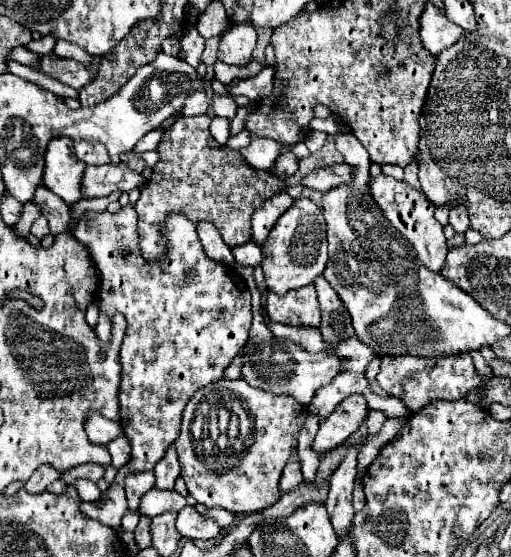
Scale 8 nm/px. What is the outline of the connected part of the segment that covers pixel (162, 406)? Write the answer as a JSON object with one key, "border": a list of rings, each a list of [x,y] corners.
{"border":[[[130,204],[124,206],[124,208],[120,208],[120,212],[116,212],[116,214],[110,214],[110,212],[86,212],[86,216],[84,216],[84,218],[78,222],[78,226],[72,230],[72,234],[74,234],[82,244],[88,246],[88,250],[90,250],[94,262],[96,262],[96,270],[98,270],[98,276],[100,276],[100,286],[98,286],[98,294],[96,294],[96,298],[98,298],[98,302],[100,302],[100,312],[108,314],[110,318],[120,312],[120,314],[124,314],[126,320],[128,320],[128,330],[126,330],[124,342],[122,342],[122,346],[120,346],[120,364],[122,364],[122,372],[120,372],[120,374],[122,374],[122,380],[120,380],[120,394],[118,394],[118,398],[120,398],[120,424],[122,424],[122,428],[124,428],[124,432],[126,432],[126,436],[128,436],[128,440],[130,440],[130,444],[132,444],[132,458],[130,458],[130,462],[128,462],[124,468],[118,470],[116,484],[104,494],[106,500],[104,500],[102,504],[96,504],[96,502],[82,502],[82,504],[80,504],[82,514],[86,514],[86,516],[90,516],[90,518],[94,518],[94,520],[98,520],[98,522],[110,526],[110,528],[120,528],[120,518],[122,518],[124,512],[128,510],[126,494],[124,494],[124,482],[122,482],[124,476],[130,474],[130,472],[152,470],[152,468],[156,466],[156,462],[162,460],[162,456],[166,454],[166,448],[170,448],[170,444],[180,436],[180,422],[182,422],[182,412],[184,412],[186,402],[194,396],[194,392],[198,392],[198,390],[204,388],[206,384],[212,384],[214,380],[220,380],[220,378],[222,378],[226,366],[232,362],[232,358],[234,358],[234,356],[242,350],[242,346],[246,344],[246,340],[248,340],[248,330],[250,330],[250,326],[252,326],[250,290],[248,290],[244,278],[242,278],[234,268],[224,266],[224,264],[220,264],[220,262],[214,262],[214,260],[210,260],[210,258],[204,254],[202,244],[200,244],[200,238],[198,238],[198,234],[196,234],[196,224],[190,224],[190,220],[186,220],[186,216],[182,216],[182,214],[174,214],[174,216],[168,216],[168,218],[166,218],[166,260],[162,260],[162,262],[158,260],[158,264],[146,262],[146,260],[142,258],[142,254],[140,254],[140,240],[138,240],[136,230],[138,230],[138,214],[136,214],[136,210],[134,210]]]}

